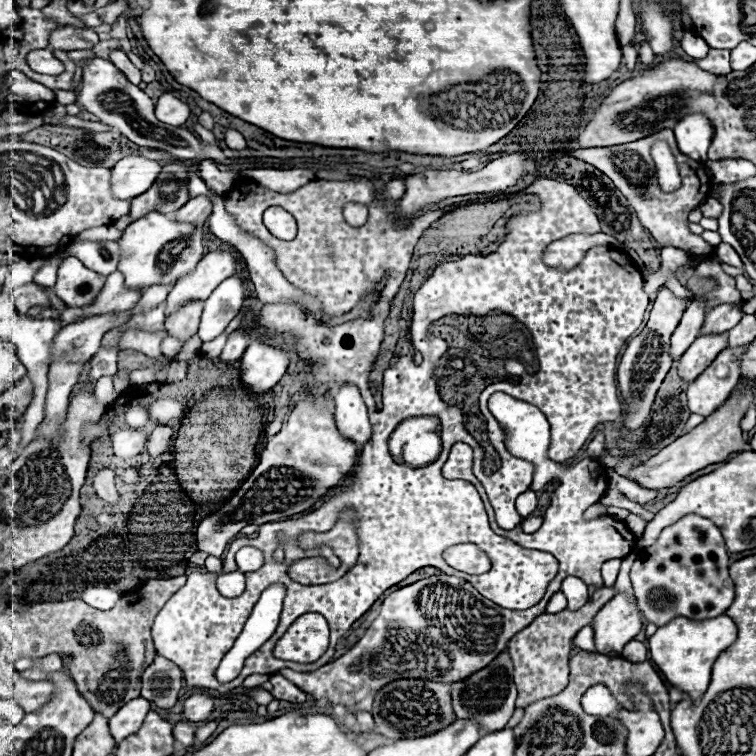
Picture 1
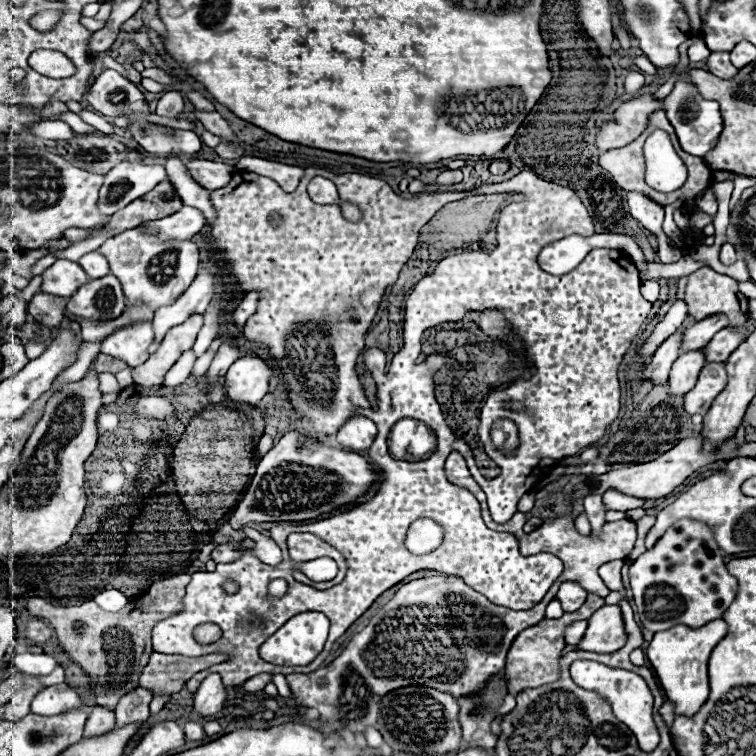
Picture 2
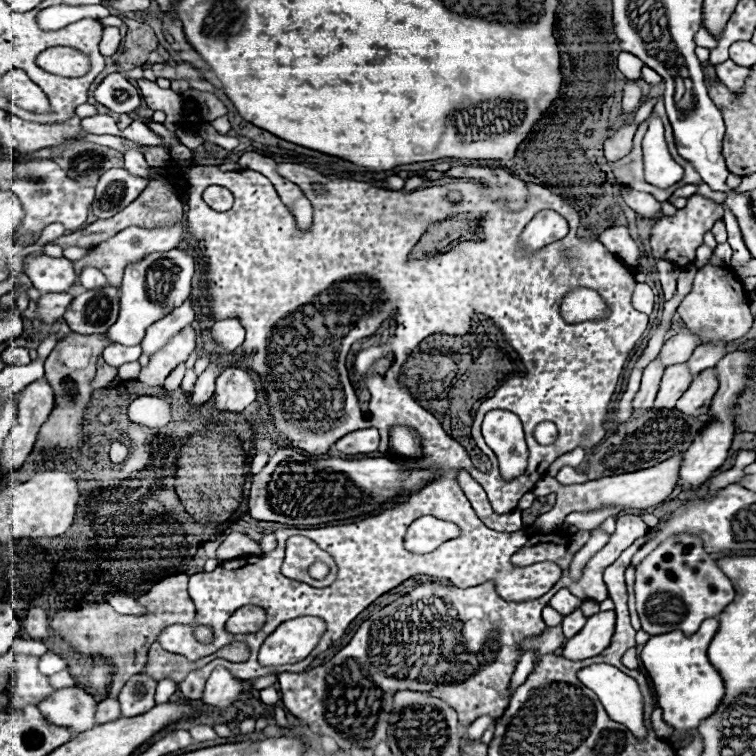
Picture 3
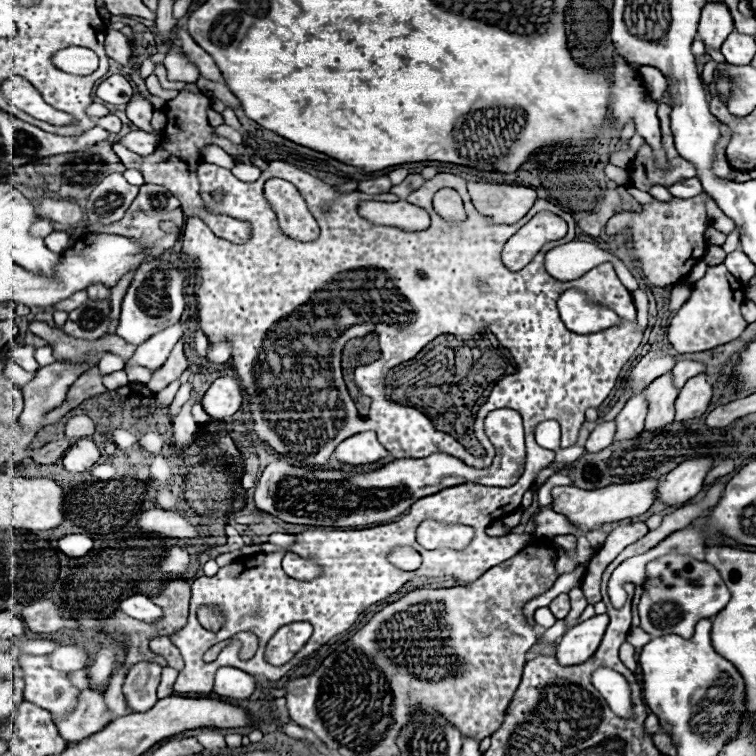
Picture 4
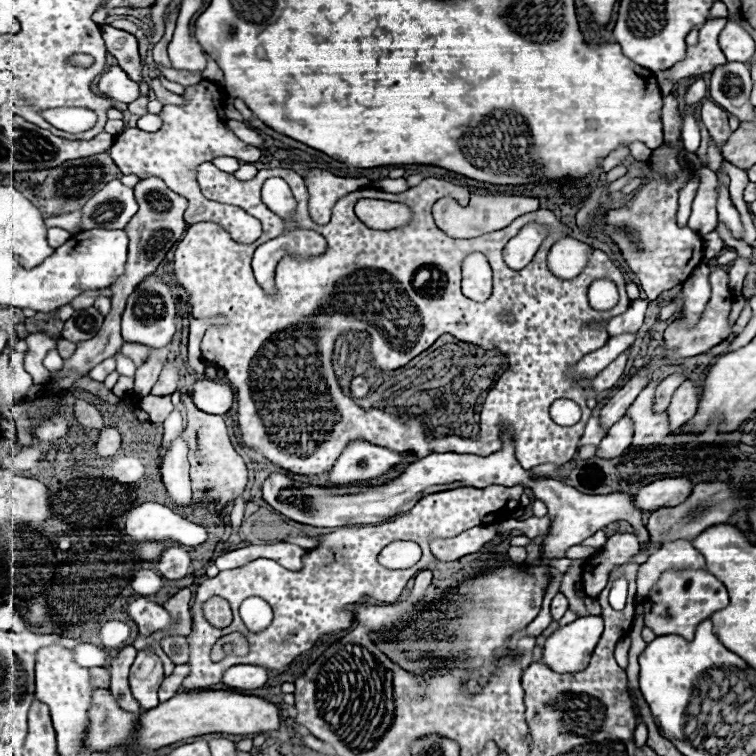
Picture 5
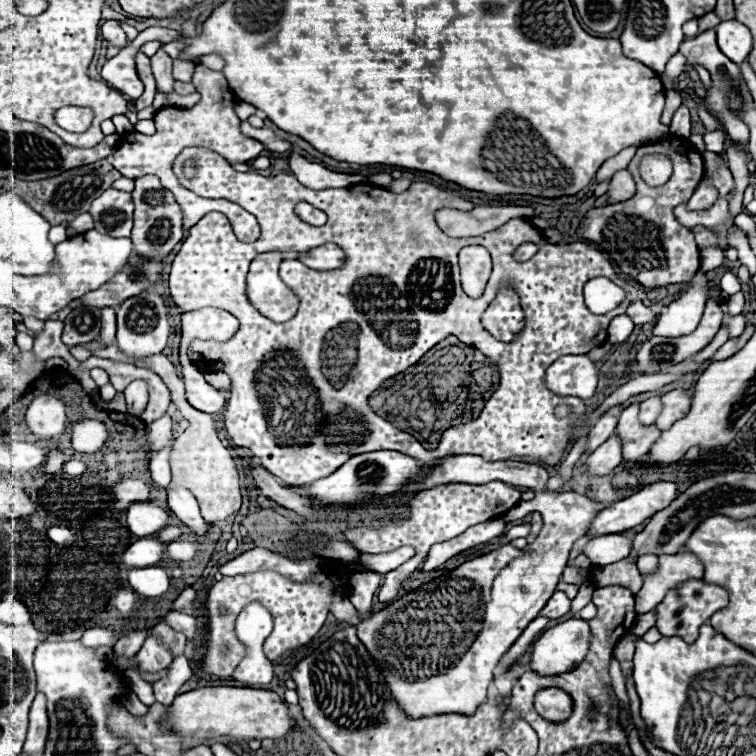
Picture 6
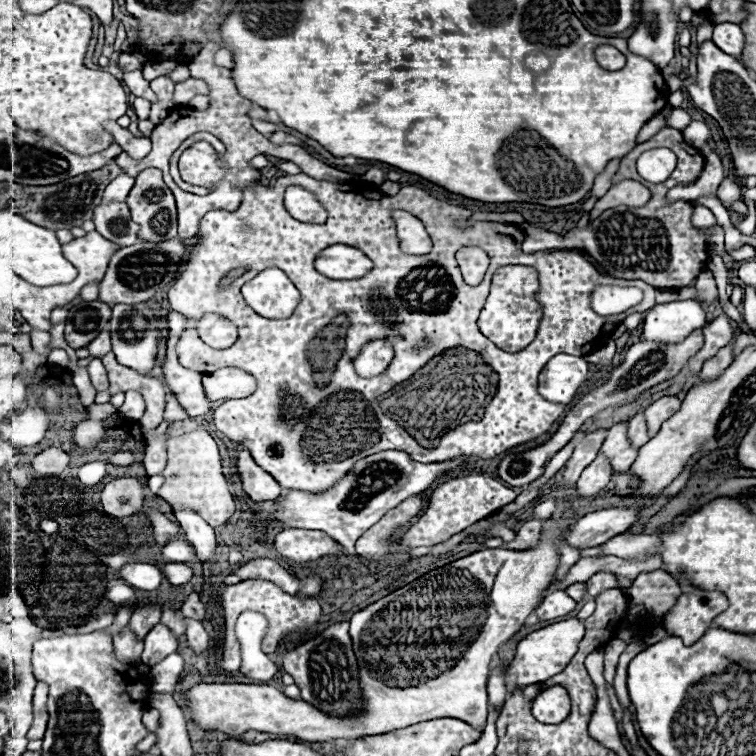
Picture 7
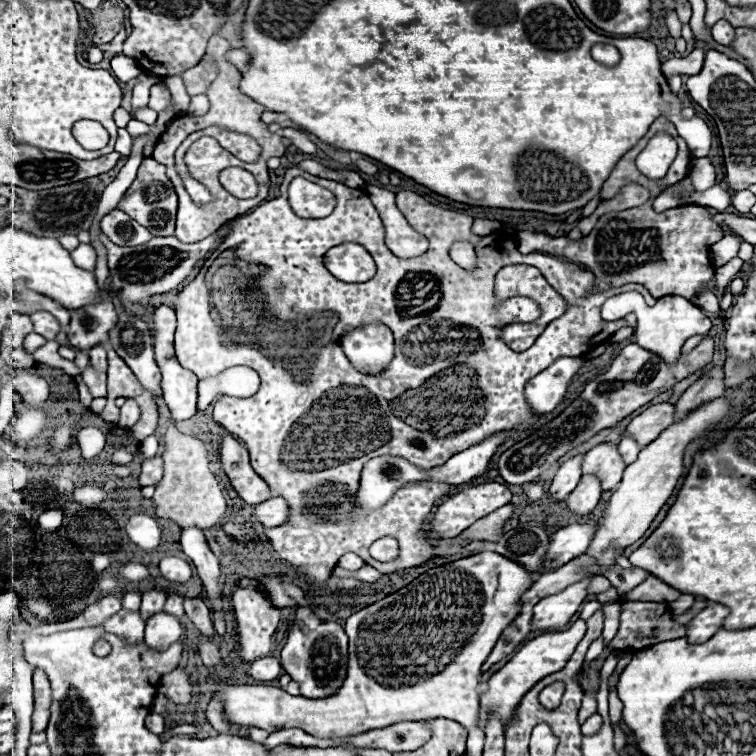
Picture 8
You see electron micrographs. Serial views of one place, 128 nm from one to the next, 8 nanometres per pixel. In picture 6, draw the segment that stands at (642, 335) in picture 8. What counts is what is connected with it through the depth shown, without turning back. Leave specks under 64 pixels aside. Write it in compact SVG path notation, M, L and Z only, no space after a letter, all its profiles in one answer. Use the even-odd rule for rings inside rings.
M698 272L690 288L686 290L686 296L674 300L672 304L664 306L660 316L656 318L656 324L652 328L654 336L664 336L664 338L676 338L676 336L686 336L692 334L704 314L704 306L708 296L704 294L708 288L708 278L704 272ZM592 278L584 286L584 298L592 314L606 314L626 298L626 292L608 278Z

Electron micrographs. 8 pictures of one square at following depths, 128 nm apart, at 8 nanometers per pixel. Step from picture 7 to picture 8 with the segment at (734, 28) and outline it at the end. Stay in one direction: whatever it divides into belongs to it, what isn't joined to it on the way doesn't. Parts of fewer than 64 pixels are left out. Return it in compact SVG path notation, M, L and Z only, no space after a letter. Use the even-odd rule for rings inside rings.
M720 20L712 26L712 38L722 44L722 46L728 46L732 40L734 40L734 26L730 26L730 22L726 20Z

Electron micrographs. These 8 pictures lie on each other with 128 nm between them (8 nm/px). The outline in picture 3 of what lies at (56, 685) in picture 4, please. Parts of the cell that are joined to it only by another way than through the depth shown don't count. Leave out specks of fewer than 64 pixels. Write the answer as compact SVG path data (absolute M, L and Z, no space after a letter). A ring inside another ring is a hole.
M18 654L16 656L16 680L14 688L10 692L10 706L8 712L20 710L26 704L40 704L44 696L50 696L54 688L48 682L48 676L44 676L38 670L38 656L30 654Z

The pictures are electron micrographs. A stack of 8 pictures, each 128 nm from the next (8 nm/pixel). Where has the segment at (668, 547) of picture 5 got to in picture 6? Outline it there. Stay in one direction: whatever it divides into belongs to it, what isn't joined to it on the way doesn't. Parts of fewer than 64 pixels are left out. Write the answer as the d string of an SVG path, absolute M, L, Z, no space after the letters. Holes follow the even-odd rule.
M688 552L678 554L664 554L658 558L658 572L654 576L644 578L642 590L636 594L636 614L646 614L656 604L676 588L676 584L682 584L684 580L700 580L704 566L696 560L696 556Z

